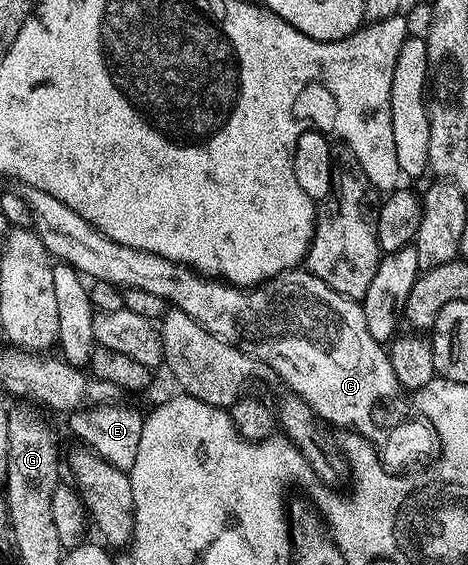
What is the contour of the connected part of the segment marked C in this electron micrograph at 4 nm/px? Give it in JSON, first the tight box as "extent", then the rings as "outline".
{"extent":[22,186,439,471],"outline":[[[29,186],[22,191],[22,196],[33,212],[33,229],[51,253],[52,259],[72,266],[80,275],[96,282],[108,282],[120,288],[141,288],[141,292],[150,292],[168,307],[185,312],[185,316],[197,320],[201,328],[205,328],[222,342],[233,344],[256,363],[264,362],[291,389],[288,391],[292,395],[302,398],[316,418],[324,423],[332,422],[335,426],[345,426],[367,438],[388,471],[406,471],[409,468],[407,466],[421,459],[423,454],[433,456],[438,453],[439,438],[433,424],[429,424],[418,412],[389,415],[387,434],[379,434],[379,398],[399,398],[405,394],[393,372],[391,355],[385,349],[384,343],[373,340],[365,324],[362,305],[354,298],[341,296],[341,292],[333,292],[329,284],[313,276],[310,270],[286,270],[285,273],[278,274],[277,277],[254,288],[240,288],[204,276],[165,256],[157,256],[153,252],[129,248],[125,244],[109,240],[109,236],[105,236],[97,227],[89,225],[81,216],[77,216],[73,208],[61,204],[57,196],[49,196],[49,192],[41,192]]]}

